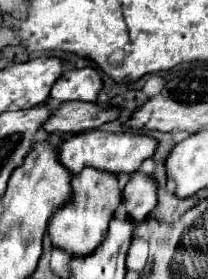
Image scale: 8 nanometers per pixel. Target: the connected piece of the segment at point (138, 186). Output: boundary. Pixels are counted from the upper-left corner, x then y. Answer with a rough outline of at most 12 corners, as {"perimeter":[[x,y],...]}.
{"perimeter":[[137,171],[125,185],[125,207],[141,221],[155,209],[159,185]]}

